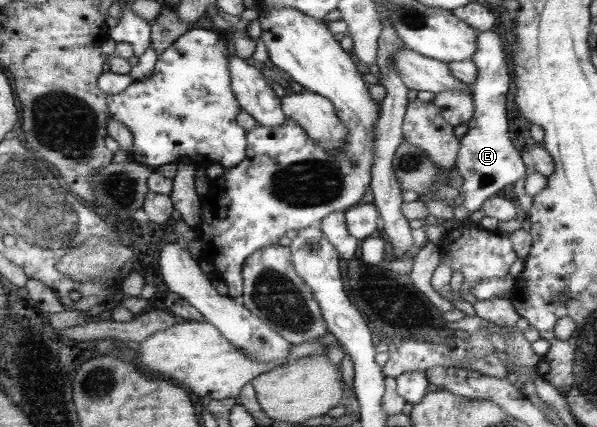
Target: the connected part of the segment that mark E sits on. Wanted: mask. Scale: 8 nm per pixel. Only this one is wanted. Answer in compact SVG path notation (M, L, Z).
M493 29L478 33L476 53L472 63L478 67L478 77L472 83L474 113L468 121L468 132L462 140L457 164L462 180L460 200L452 205L454 219L466 219L468 214L480 210L488 198L498 191L525 178L527 162L510 141L506 95L510 92L510 68L504 42Z

